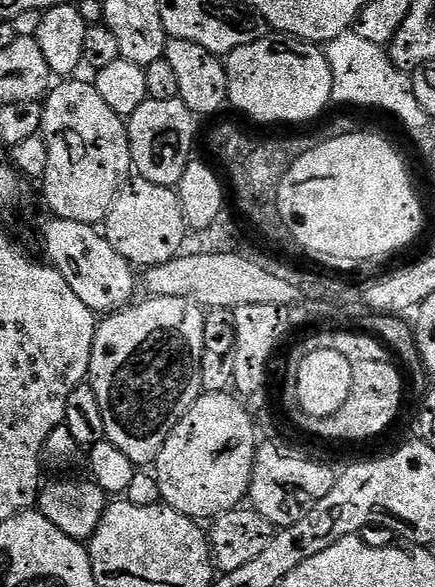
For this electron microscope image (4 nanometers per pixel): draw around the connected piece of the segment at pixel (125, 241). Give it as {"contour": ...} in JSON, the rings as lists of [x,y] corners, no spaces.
{"contour":[[[134,175],[120,186],[103,221],[103,234],[119,254],[134,266],[165,264],[182,251],[187,225],[176,191],[167,186],[155,186],[141,176]]]}

